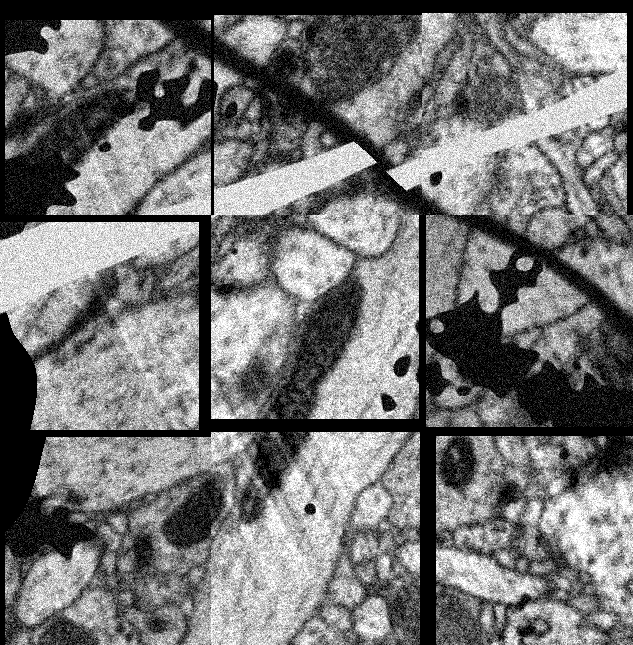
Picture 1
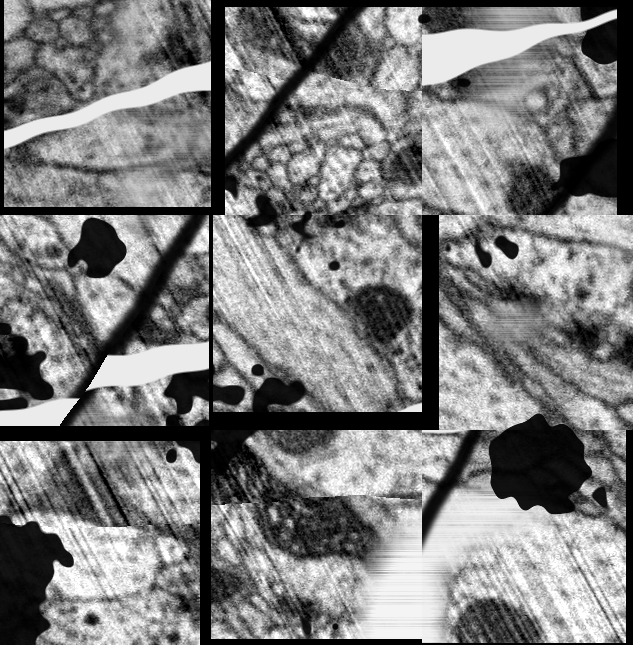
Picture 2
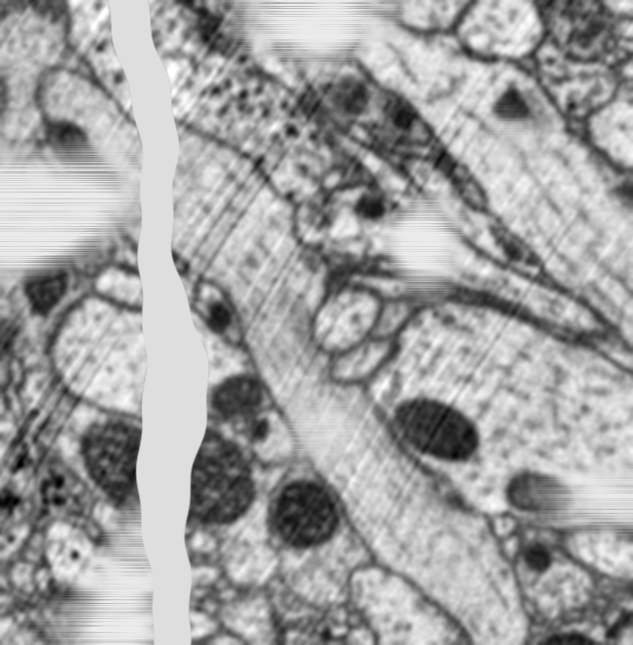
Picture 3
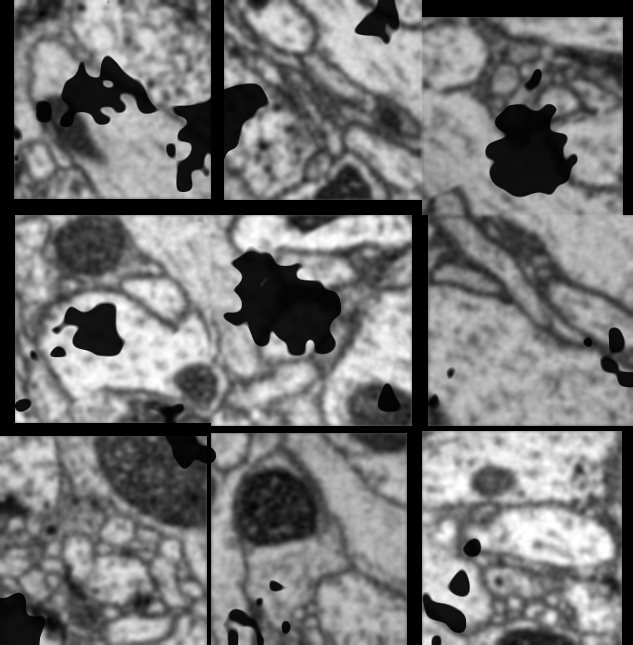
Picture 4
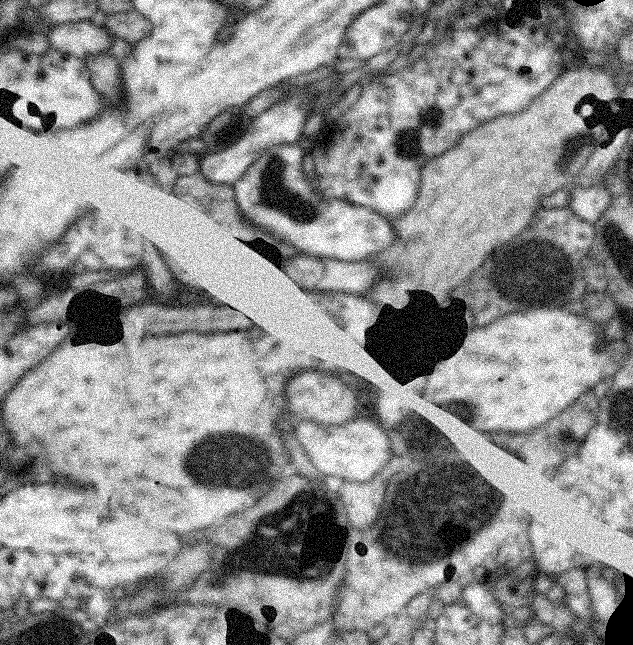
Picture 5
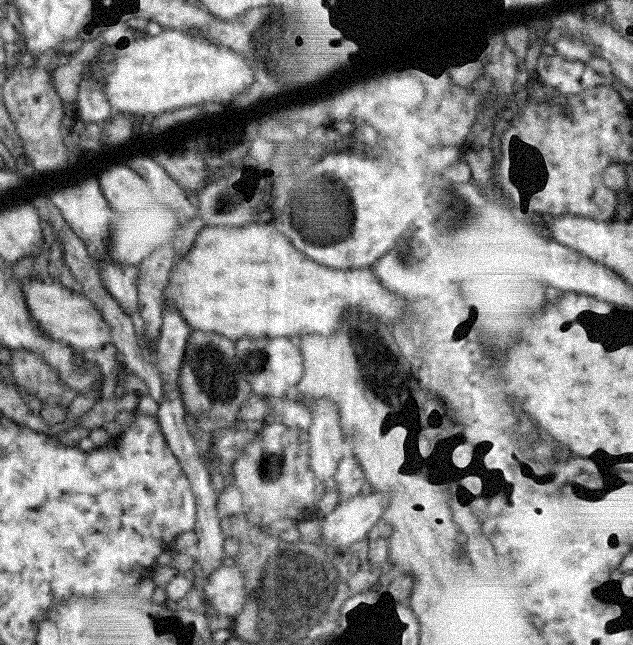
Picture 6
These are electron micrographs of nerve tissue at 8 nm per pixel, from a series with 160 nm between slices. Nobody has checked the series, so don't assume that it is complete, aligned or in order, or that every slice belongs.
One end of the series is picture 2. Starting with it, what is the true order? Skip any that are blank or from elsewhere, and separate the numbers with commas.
2, 5, 4, 3, 1, 6

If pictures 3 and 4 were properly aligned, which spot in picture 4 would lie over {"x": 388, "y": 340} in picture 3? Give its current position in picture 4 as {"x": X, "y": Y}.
{"x": 371, "y": 329}

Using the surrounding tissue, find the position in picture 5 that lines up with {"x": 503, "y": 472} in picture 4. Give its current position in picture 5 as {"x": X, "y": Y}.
{"x": 78, "y": 468}

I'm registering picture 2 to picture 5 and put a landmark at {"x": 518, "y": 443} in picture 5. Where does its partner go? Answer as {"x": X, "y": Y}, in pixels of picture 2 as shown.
{"x": 310, "y": 32}

